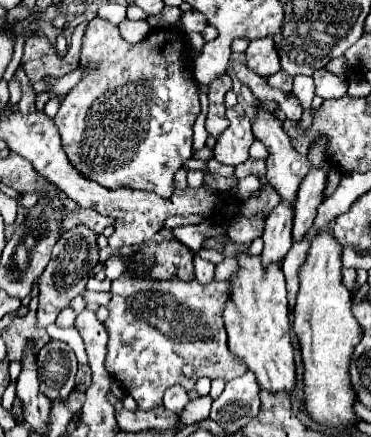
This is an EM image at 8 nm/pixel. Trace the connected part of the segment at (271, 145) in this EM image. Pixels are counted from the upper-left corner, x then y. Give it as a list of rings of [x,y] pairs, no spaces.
[[[258,106],[258,118],[254,120],[252,130],[254,130],[254,136],[256,136],[258,140],[262,140],[264,146],[268,148],[268,158],[266,158],[266,180],[268,180],[268,184],[280,194],[282,200],[290,202],[290,206],[294,208],[300,182],[302,182],[302,178],[306,176],[306,170],[308,170],[308,160],[306,160],[306,156],[302,156],[302,154],[298,154],[298,152],[294,150],[290,138],[288,138],[286,132],[282,130],[280,120],[278,120],[276,116],[270,116],[268,112],[262,112],[260,106]]]

